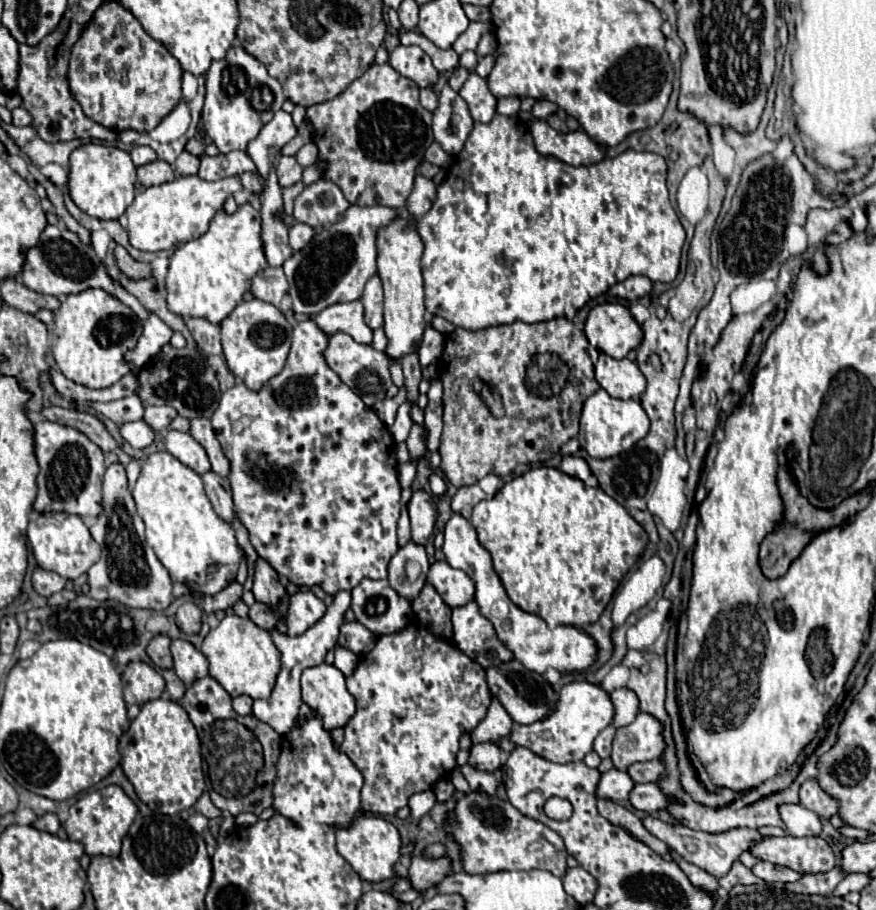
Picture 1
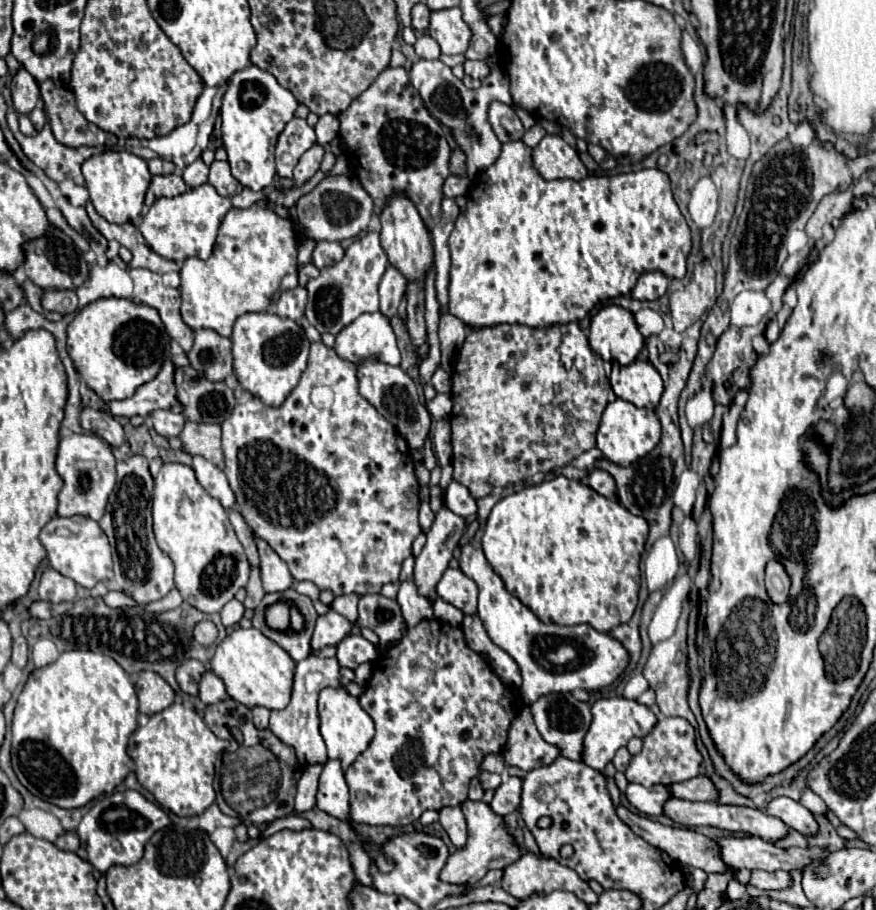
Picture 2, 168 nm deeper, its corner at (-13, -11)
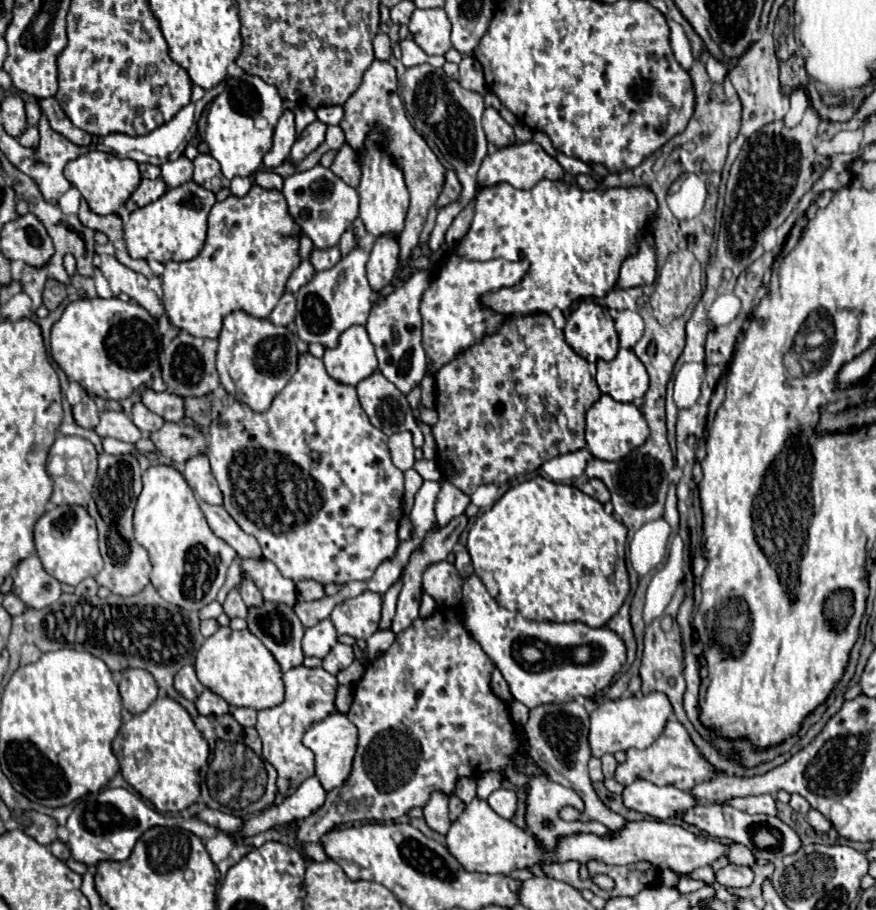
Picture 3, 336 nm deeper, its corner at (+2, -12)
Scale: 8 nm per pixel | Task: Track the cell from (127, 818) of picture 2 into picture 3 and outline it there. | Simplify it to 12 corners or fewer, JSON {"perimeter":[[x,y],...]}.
{"perimeter":[[126,789],[80,799],[68,817],[76,861],[124,861],[154,825],[178,825]]}

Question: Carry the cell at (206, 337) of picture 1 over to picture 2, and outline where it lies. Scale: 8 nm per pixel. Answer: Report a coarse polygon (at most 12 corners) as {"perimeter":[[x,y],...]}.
{"perimeter":[[197,330],[187,356],[217,382],[233,374],[231,340]]}

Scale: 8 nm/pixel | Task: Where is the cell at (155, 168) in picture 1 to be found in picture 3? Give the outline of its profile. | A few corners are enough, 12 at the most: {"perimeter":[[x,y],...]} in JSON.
{"perimeter":[[142,179],[126,201],[126,209],[144,207],[166,191],[166,183]]}

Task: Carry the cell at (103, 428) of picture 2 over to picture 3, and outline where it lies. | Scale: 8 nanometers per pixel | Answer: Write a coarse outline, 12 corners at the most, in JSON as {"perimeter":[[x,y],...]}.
{"perimeter":[[92,397],[72,407],[80,427],[94,429],[100,415]]}

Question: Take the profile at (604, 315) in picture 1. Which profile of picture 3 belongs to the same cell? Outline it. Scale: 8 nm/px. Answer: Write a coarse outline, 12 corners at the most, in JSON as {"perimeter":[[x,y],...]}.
{"perimeter":[[580,301],[566,343],[588,361],[612,361],[618,333],[608,309]]}

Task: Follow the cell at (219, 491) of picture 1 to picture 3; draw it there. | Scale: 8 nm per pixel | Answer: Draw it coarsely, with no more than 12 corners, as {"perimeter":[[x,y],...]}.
{"perimeter":[[242,581],[240,595],[248,607],[264,605],[252,581]]}

